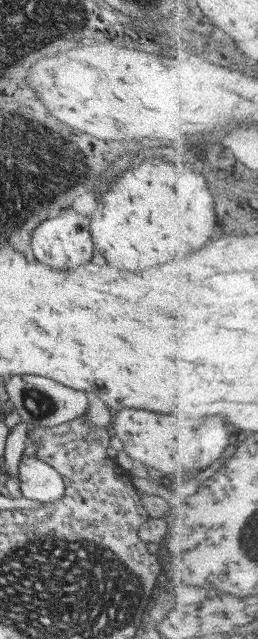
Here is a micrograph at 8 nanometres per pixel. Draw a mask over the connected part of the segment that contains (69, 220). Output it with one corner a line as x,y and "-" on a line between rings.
62,209
54,219
46,219
42,221
30,239
30,247
34,257
40,263
46,263
50,269
72,269
78,265
88,263
88,259
92,257
92,243
90,243
90,235
88,235
89,218
74,213
72,209

